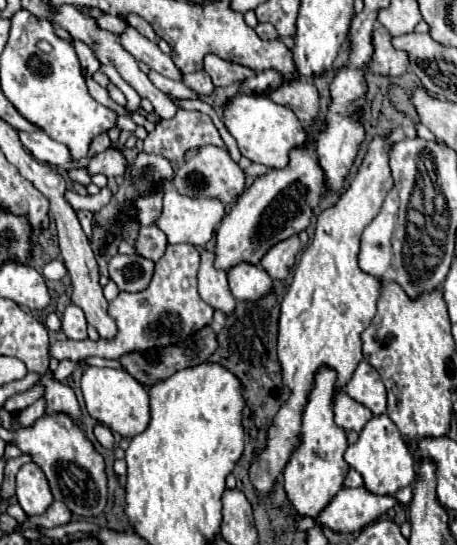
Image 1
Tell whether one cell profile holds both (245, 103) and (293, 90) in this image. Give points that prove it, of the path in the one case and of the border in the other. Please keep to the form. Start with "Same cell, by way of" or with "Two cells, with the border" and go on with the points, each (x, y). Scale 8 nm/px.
Two cells, with the border (268, 95), (268, 97), (271, 98), (273, 102), (290, 108), (295, 113), (295, 116), (299, 119), (299, 122), (302, 122), (304, 124)

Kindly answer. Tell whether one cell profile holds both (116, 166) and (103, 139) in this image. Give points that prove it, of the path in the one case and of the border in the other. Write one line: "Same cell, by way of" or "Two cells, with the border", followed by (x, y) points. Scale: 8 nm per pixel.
Two cells, with the border (89, 162), (91, 158), (94, 158), (97, 154), (101, 154), (101, 152), (105, 152), (107, 148), (111, 147)

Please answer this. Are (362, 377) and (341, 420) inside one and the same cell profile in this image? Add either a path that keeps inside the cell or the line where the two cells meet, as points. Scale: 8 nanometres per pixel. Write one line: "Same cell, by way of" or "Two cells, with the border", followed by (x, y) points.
Two cells, with the border (346, 385), (347, 394), (353, 400), (363, 404), (363, 406), (367, 406), (372, 412)

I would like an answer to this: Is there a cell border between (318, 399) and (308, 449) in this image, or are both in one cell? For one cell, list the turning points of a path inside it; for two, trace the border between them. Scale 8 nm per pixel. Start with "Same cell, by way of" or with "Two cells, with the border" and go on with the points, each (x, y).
Same cell, by way of (311, 424)

